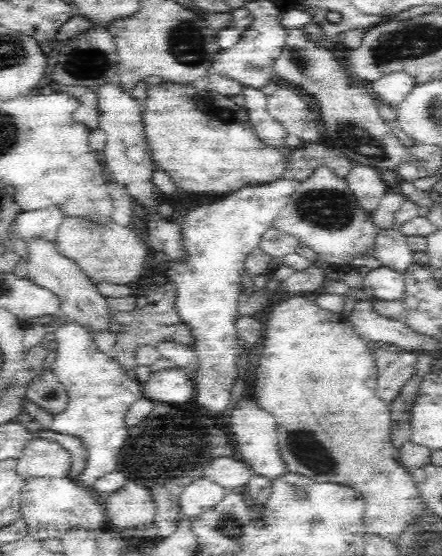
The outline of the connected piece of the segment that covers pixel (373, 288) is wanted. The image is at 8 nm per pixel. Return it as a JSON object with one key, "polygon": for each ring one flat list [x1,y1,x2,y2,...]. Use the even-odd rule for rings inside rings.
{"polygon":[[383,265,365,270,363,284,371,298,387,301,398,300,407,288,404,272]]}

